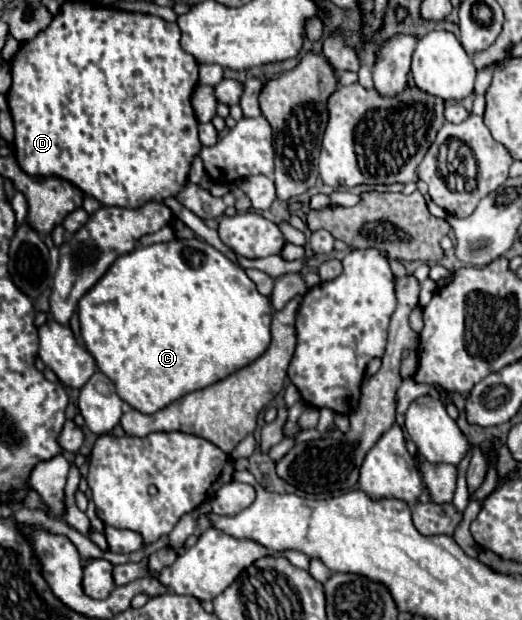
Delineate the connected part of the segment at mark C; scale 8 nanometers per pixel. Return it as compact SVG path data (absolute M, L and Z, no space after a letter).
M174 238L166 244L162 244L162 242L160 244L150 244L150 246L136 248L132 252L124 254L124 256L118 256L114 260L114 264L108 268L108 272L82 296L82 300L78 302L78 316L80 316L80 334L82 334L82 340L84 340L84 346L96 358L98 368L114 382L114 388L116 388L118 396L138 412L154 414L160 408L168 406L170 402L182 398L184 394L206 388L206 386L230 376L232 372L252 364L270 344L272 308L270 308L270 300L264 298L256 290L256 284L246 276L246 272L240 266L236 266L232 260L228 260L222 252L214 250L210 244L206 244L204 240L198 240L198 238L190 238L190 240Z

